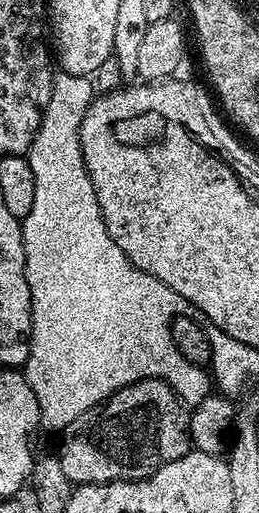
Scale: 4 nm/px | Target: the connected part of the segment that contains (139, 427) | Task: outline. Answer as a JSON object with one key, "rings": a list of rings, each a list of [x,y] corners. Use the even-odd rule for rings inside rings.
{"rings":[[[143,379],[118,389],[62,432],[58,458],[69,483],[144,479],[190,450],[189,412],[161,379]]]}

